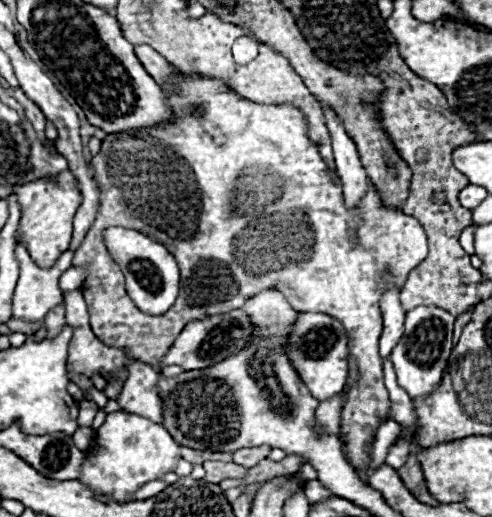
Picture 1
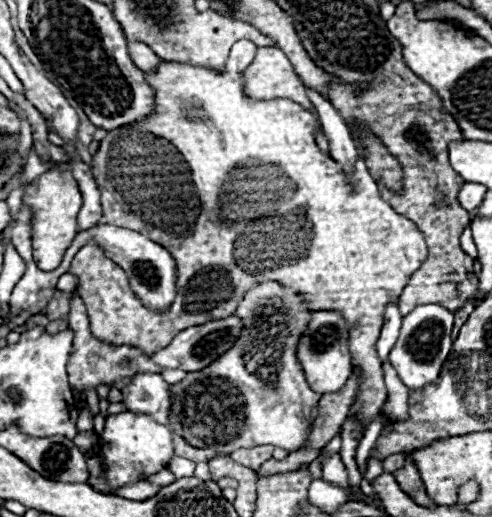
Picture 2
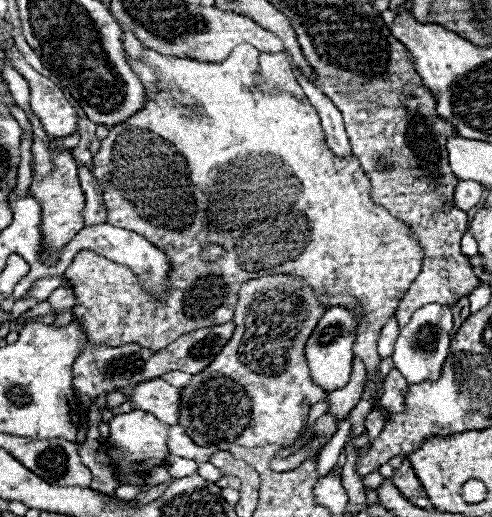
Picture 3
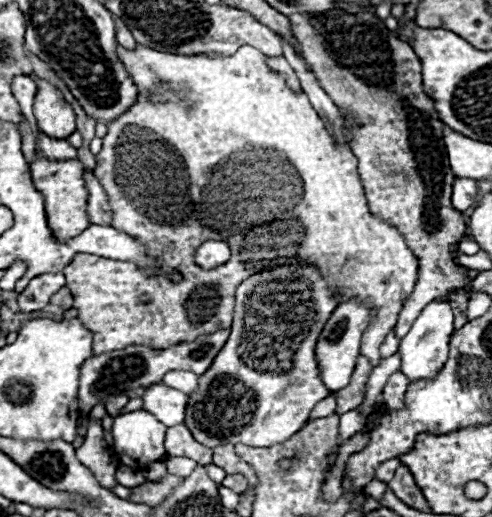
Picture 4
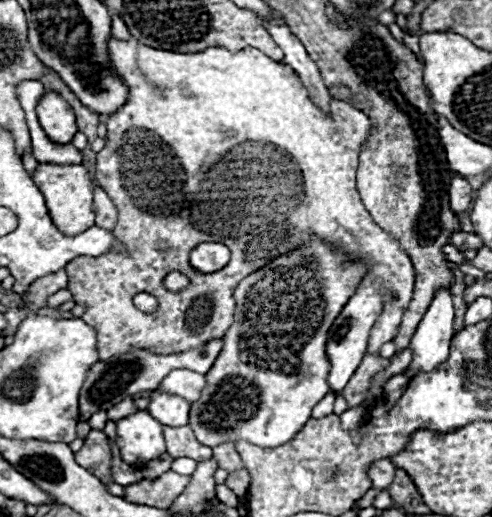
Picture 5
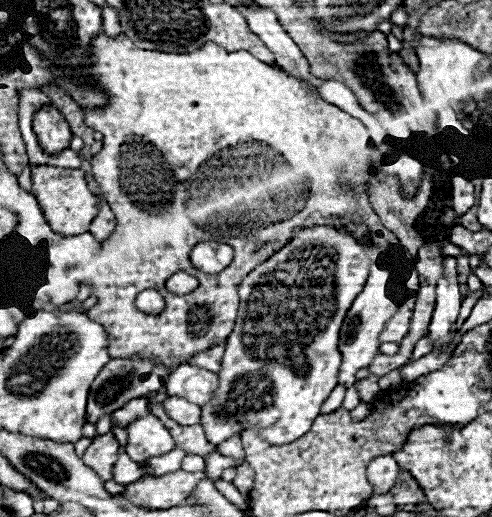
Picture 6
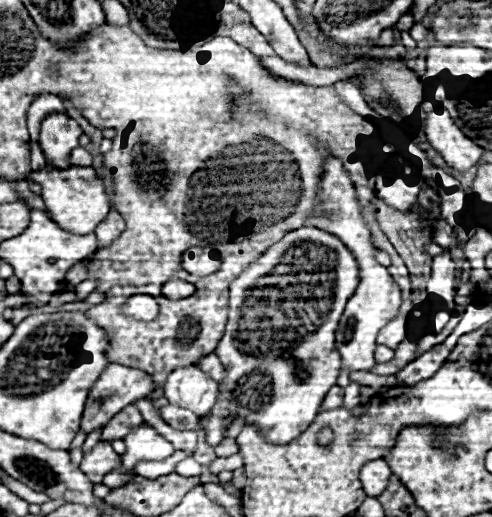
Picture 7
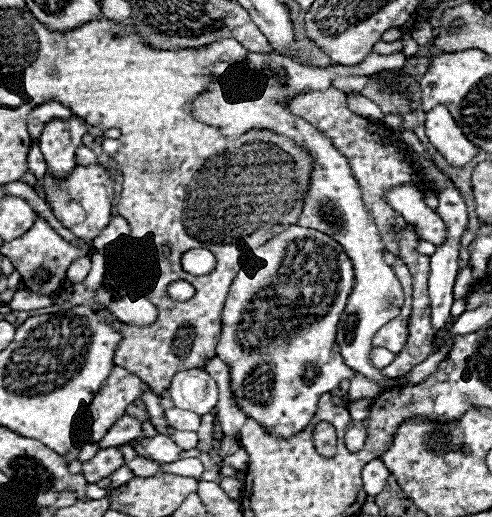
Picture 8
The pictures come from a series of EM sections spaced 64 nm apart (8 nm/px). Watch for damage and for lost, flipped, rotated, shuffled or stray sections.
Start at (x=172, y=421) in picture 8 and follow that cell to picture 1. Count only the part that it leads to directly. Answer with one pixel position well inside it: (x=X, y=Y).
(x=140, y=396)

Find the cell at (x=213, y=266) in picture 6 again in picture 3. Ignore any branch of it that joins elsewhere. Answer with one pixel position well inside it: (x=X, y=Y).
(x=213, y=252)

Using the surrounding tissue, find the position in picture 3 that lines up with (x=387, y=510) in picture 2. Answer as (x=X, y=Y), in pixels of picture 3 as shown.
(x=387, y=510)

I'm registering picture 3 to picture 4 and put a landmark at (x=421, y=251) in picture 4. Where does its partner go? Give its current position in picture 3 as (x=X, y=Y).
(x=421, y=251)

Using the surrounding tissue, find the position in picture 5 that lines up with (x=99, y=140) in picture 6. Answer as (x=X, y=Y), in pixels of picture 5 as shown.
(x=105, y=137)

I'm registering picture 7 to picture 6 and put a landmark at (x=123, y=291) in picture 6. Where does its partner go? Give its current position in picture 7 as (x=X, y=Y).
(x=117, y=294)

